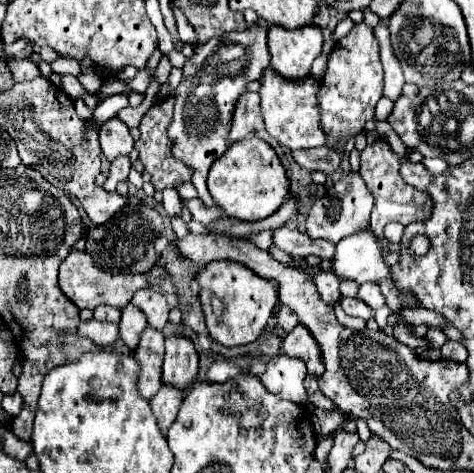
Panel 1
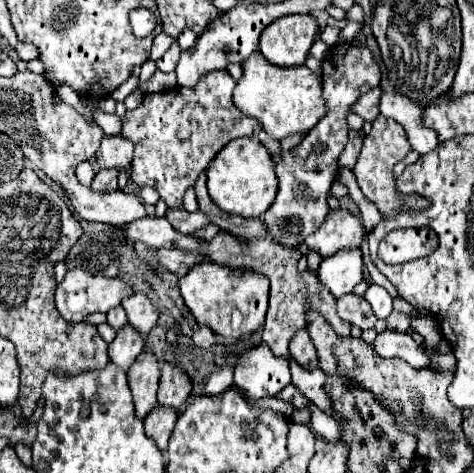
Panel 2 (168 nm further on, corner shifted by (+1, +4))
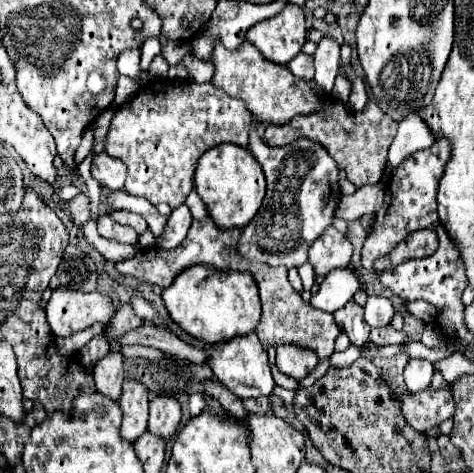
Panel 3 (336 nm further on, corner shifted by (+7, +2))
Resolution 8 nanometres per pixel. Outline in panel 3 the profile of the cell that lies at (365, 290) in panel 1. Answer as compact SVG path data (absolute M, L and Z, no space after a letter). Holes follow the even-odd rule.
M370 294L364 306L364 318L370 324L370 328L378 328L378 326L388 326L390 320L394 316L394 306L386 296L376 296Z

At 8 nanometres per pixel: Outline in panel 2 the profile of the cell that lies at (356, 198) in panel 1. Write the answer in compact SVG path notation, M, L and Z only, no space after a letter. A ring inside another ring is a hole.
M346 208L330 210L330 216L326 216L322 228L318 228L306 238L306 246L312 252L318 252L322 258L328 258L342 250L360 248L362 234L362 222L352 216Z

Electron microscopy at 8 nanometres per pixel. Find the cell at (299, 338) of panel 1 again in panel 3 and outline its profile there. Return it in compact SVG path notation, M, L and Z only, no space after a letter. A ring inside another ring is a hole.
M278 346L276 352L276 366L280 372L296 380L306 378L318 364L316 354L312 354L312 350L300 350L300 346Z

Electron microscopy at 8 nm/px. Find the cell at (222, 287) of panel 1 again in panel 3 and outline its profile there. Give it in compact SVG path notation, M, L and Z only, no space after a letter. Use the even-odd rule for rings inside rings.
M198 264L180 272L172 286L164 288L162 300L172 320L190 336L204 344L218 344L236 336L246 336L256 330L260 322L260 296L252 274L234 270L214 270Z

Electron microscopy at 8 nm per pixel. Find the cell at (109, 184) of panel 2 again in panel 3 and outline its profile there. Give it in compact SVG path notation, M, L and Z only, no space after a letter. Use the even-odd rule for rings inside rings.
M84 192L78 194L74 200L68 202L68 212L72 214L74 222L86 224L90 220L90 198Z

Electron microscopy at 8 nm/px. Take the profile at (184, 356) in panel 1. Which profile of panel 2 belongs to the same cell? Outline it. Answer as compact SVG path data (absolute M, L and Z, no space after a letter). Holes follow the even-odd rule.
M170 362L162 364L162 378L160 378L160 388L158 388L158 404L164 408L174 408L180 412L192 392L192 382L190 378Z

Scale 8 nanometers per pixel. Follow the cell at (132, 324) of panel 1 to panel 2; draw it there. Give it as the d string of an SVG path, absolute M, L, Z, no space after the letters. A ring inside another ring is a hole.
M126 326L116 334L114 342L108 346L108 356L112 364L128 372L142 350L144 350L144 338L134 328Z

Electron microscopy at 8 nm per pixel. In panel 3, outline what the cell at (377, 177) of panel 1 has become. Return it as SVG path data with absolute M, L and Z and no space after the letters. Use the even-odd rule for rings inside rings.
M332 100L316 114L296 116L292 118L292 122L284 126L266 126L264 136L266 136L266 144L270 146L288 146L300 136L320 142L328 150L328 154L336 160L336 164L346 170L348 180L360 188L366 184L380 182L386 168L386 152L392 144L396 128L398 124L386 112L382 112L374 100L370 100L366 108L358 114L350 112L344 104Z

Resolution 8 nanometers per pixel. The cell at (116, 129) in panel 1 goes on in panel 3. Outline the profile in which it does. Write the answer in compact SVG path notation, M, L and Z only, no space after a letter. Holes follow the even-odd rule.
M100 152L94 156L92 160L92 176L108 186L108 188L122 188L124 180L126 180L126 166L116 160L116 158L108 158L106 152Z

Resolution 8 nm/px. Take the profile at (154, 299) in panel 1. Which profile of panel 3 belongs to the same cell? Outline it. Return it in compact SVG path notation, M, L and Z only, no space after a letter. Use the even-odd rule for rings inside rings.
M124 304L124 306L114 314L114 318L108 322L106 336L108 336L108 340L114 344L114 342L116 342L116 336L120 336L120 334L124 334L124 332L128 332L128 330L134 330L134 328L138 328L138 326L142 326L142 318L138 318L138 316L134 314L134 310L132 310L130 304Z

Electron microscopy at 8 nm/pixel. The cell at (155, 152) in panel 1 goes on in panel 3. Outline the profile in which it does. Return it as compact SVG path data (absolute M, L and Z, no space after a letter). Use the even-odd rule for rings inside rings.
M156 80L146 84L138 94L122 104L112 122L110 130L106 134L106 152L114 158L124 160L128 166L128 178L126 178L126 192L146 198L152 204L166 202L170 208L180 206L186 200L188 194L194 188L194 172L200 156L224 142L232 142L238 146L248 146L248 134L252 126L252 114L246 110L242 100L230 98L224 90L212 86L212 82L170 82L170 80Z

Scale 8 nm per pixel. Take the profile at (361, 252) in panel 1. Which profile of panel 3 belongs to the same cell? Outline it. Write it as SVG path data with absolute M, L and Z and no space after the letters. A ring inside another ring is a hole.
M352 268L330 270L322 280L320 290L312 296L310 304L324 312L336 312L354 296L358 288L360 288L360 282Z

